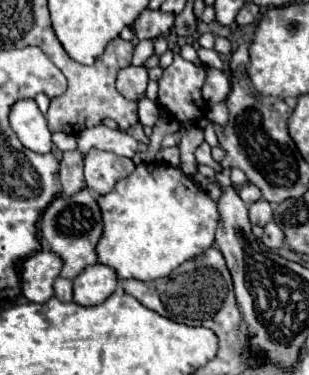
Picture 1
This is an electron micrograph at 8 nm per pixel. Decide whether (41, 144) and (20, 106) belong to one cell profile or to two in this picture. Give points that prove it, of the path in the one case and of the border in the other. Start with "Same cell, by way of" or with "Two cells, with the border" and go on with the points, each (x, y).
Same cell, by way of (38, 144), (20, 127)

